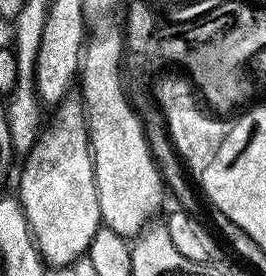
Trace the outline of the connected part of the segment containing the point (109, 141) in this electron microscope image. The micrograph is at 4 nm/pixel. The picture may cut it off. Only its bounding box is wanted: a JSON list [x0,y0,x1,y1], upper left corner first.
[80,22,166,241]

